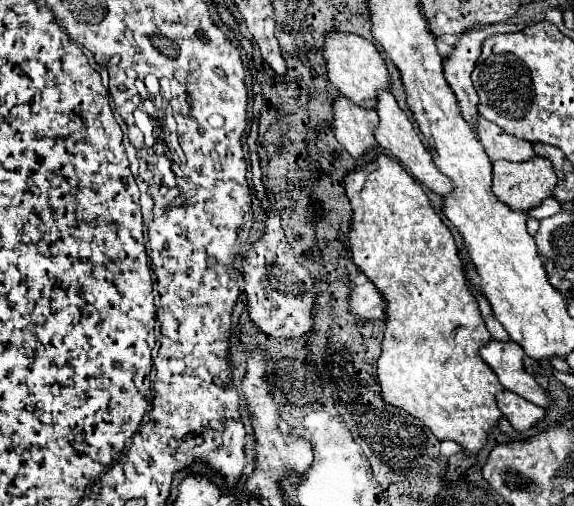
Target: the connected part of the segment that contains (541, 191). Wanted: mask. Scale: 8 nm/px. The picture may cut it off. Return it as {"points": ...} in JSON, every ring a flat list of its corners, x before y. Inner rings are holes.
{"points":[[537,155,529,161,519,161,519,163,511,163,511,161,495,161,493,163,491,191,501,203,505,203,507,207,511,207,515,211,529,211,531,207,539,205,543,199,551,197,555,183,557,183,557,177,555,177,551,161,537,157]]}

